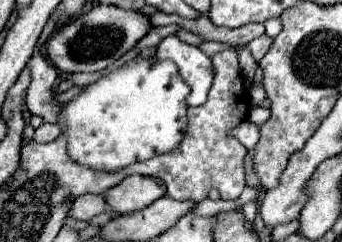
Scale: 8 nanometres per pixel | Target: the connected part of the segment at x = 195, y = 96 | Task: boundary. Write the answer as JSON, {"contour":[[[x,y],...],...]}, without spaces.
{"contour":[[[167,36],[155,48],[155,60],[171,60],[177,64],[179,76],[191,88],[187,106],[199,106],[207,100],[207,92],[213,80],[211,58],[199,48],[181,42],[177,36]]]}

